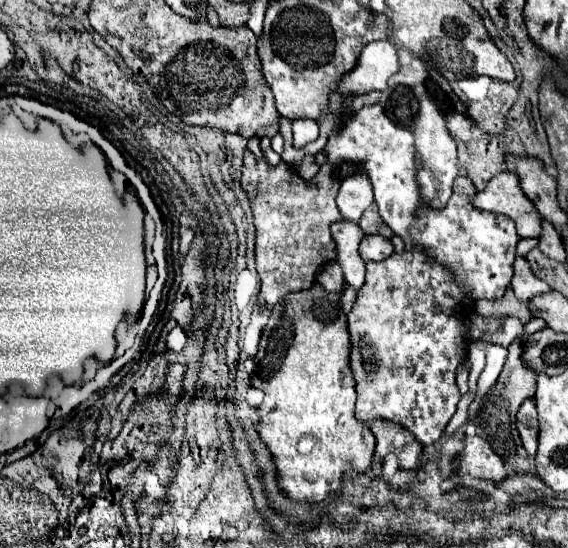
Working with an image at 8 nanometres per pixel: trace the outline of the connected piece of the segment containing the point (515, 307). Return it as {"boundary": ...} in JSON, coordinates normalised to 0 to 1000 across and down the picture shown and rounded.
{"boundary":[[[900,524],[889,531],[886,546],[879,546],[879,549],[840,549],[840,553],[836,553],[836,568],[840,568],[843,575],[889,571],[889,575],[896,575],[896,578],[910,578],[921,593],[938,582],[938,575],[935,575],[928,553],[917,553],[917,549],[907,542],[907,535],[903,535]]]}

